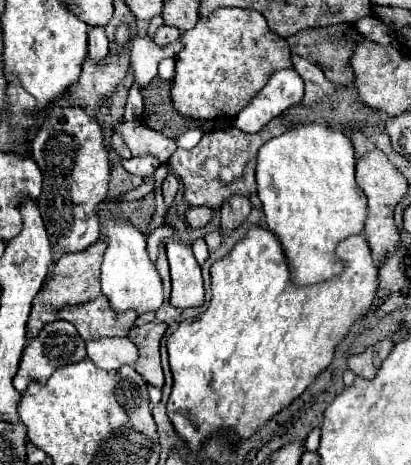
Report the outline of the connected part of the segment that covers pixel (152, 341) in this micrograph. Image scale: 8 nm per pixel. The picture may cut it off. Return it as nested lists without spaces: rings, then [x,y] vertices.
[[[148,322],[132,328],[128,334],[128,338],[138,348],[138,362],[134,364],[134,370],[142,374],[142,378],[156,388],[164,386],[164,374],[162,374],[160,352],[158,352],[164,332],[166,332],[166,324]]]

